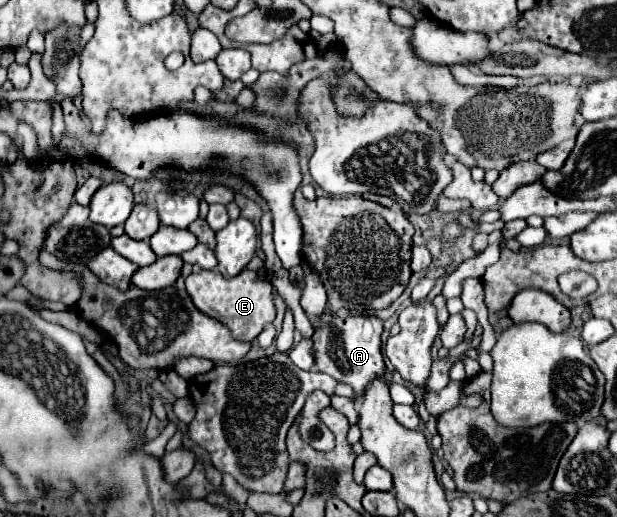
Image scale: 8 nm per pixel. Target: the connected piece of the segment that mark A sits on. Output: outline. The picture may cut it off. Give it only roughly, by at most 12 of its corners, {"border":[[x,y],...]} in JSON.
{"border":[[320,315],[316,369],[352,385],[384,373],[384,321]]}

